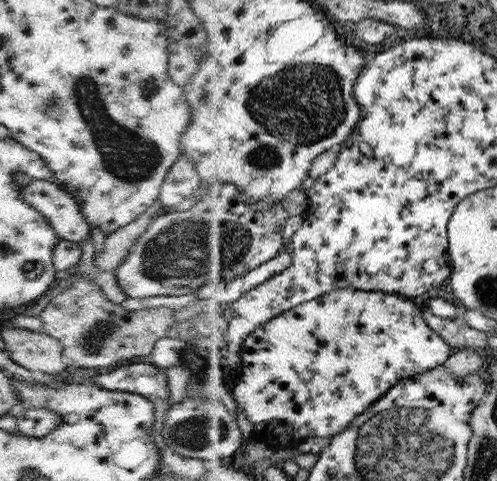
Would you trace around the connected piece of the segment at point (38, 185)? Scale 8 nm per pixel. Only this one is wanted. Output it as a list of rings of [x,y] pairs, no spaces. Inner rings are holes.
[[[33,178],[29,185],[22,187],[21,195],[30,206],[48,220],[60,239],[81,245],[91,236],[91,226],[82,216],[81,206],[58,183]]]

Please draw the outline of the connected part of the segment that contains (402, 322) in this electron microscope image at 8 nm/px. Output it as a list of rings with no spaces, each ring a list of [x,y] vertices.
[[[353,288],[336,289],[269,320],[245,340],[242,351],[244,376],[231,401],[244,406],[255,426],[255,438],[275,451],[306,447],[320,436],[332,439],[340,435],[404,379],[445,365],[456,352],[426,322],[425,312],[411,298]]]

